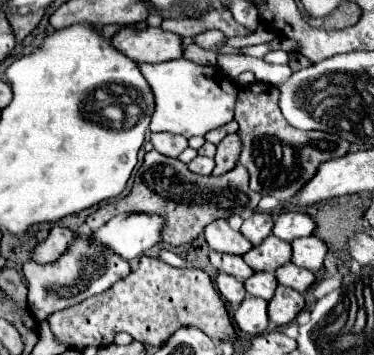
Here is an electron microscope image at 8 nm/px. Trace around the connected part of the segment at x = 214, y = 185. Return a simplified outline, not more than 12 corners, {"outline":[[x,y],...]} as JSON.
{"outline":[[145,154],[131,194],[85,222],[159,214],[181,246],[217,218],[251,216],[261,194],[241,164],[199,176],[179,158]]}

